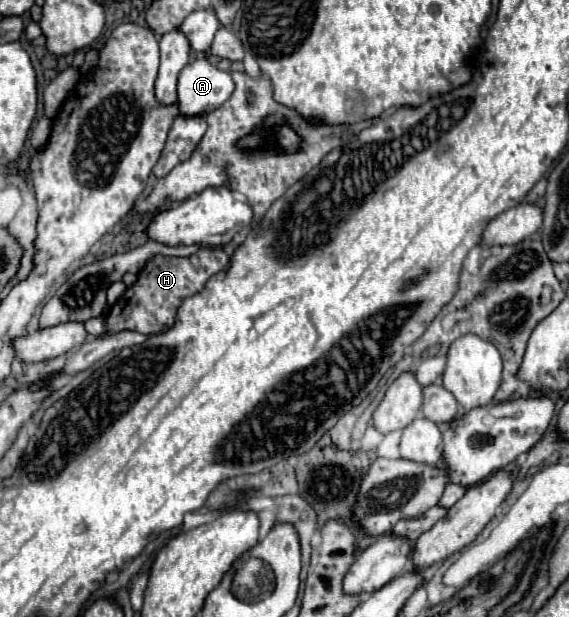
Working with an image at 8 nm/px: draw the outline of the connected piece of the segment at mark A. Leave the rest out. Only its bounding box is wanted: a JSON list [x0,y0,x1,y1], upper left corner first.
[179,57,235,115]

